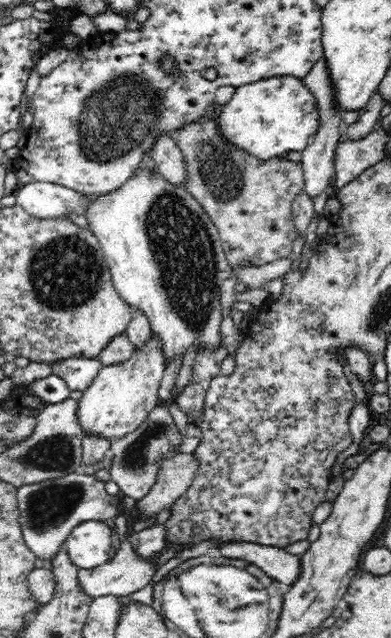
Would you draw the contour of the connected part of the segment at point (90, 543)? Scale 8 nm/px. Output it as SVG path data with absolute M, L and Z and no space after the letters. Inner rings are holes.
M88 520L70 532L64 547L79 569L92 569L110 560L112 529L105 522Z

